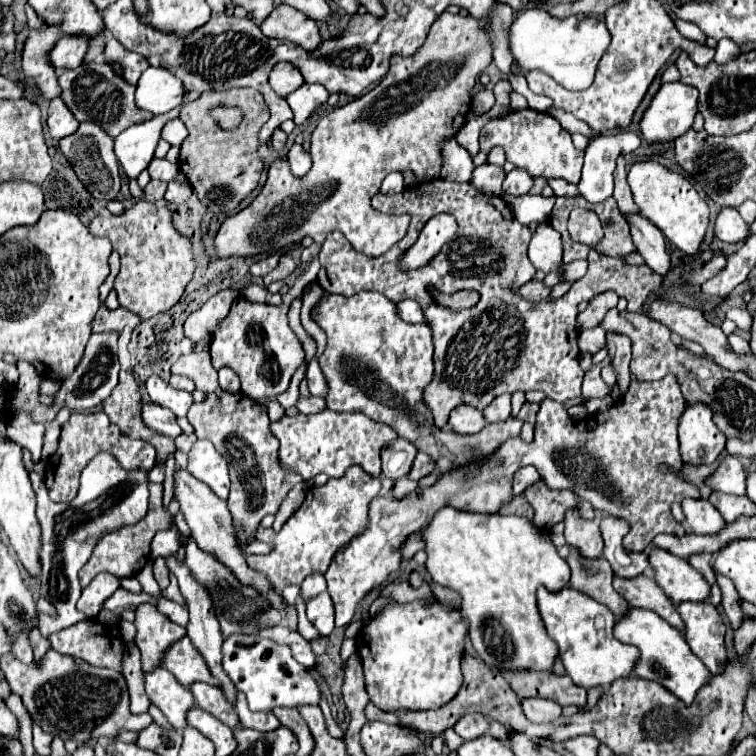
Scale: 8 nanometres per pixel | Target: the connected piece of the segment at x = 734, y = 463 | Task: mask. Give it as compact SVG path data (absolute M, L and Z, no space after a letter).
M726 454L718 460L716 472L706 478L706 484L714 490L728 492L728 494L746 494L746 470L740 460L732 454Z

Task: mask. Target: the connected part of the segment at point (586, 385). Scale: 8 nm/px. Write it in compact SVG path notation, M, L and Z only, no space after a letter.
M594 364L584 374L584 380L582 380L582 398L590 400L590 398L604 398L604 396L608 396L608 386L602 382L600 370L602 370L602 364Z

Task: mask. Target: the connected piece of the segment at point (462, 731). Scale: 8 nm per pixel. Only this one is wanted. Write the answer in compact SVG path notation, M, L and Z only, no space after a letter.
M466 714L466 718L460 718L454 724L454 730L458 736L462 736L464 740L474 740L482 734L486 734L490 720L482 714Z

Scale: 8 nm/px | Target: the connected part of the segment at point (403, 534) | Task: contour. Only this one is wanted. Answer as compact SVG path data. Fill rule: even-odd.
M664 376L656 382L642 382L632 378L628 392L608 412L598 414L596 422L594 418L570 420L564 404L546 398L540 404L532 444L524 444L520 438L512 438L490 460L486 460L486 464L478 462L470 468L452 470L440 476L434 486L416 488L402 500L382 496L374 498L368 510L370 526L364 534L352 538L342 550L338 550L324 574L328 582L328 594L336 610L336 626L348 626L354 618L358 602L374 586L384 584L386 578L400 568L402 542L426 526L436 510L452 506L456 510L470 512L498 512L506 502L514 498L512 476L526 464L536 466L542 480L550 488L568 488L580 498L588 500L596 510L624 518L630 524L628 538L624 538L626 550L644 550L660 532L682 536L684 528L672 518L670 504L682 498L698 498L698 488L680 480L674 472L660 472L658 466L666 464L672 470L682 466L676 426L684 408L686 400L674 376ZM584 454L590 454L590 458L596 460L596 474L606 472L610 482L604 488L600 488L598 480L584 482L586 474L574 468L576 458L582 458Z

